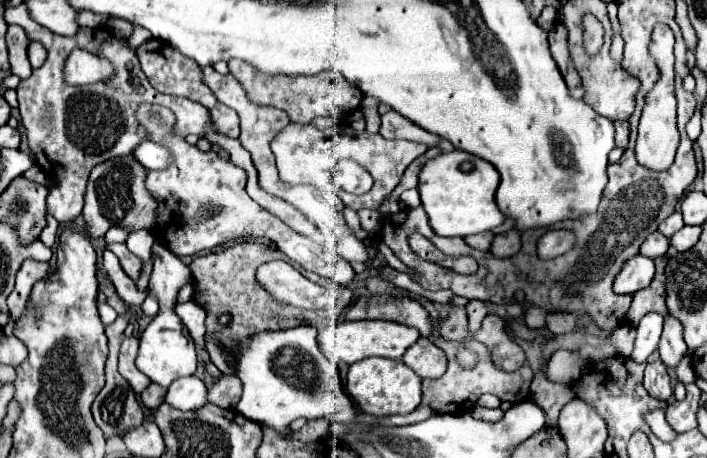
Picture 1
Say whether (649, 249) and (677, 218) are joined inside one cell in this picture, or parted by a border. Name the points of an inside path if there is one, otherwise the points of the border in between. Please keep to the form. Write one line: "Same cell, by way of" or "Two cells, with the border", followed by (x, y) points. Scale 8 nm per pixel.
Two cells, with the border (658, 230), (659, 233), (662, 233), (667, 239), (669, 239)

